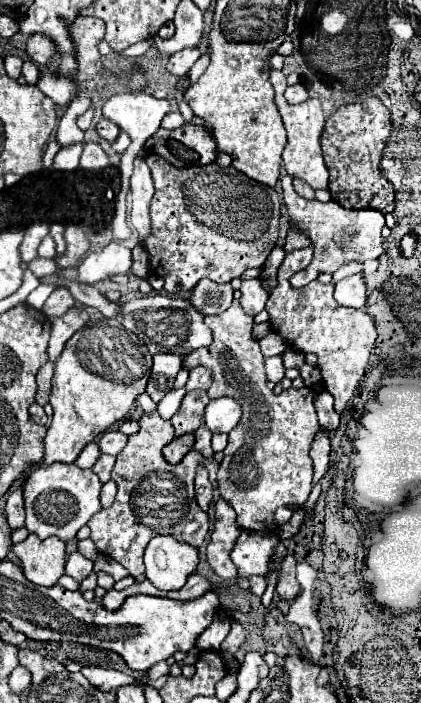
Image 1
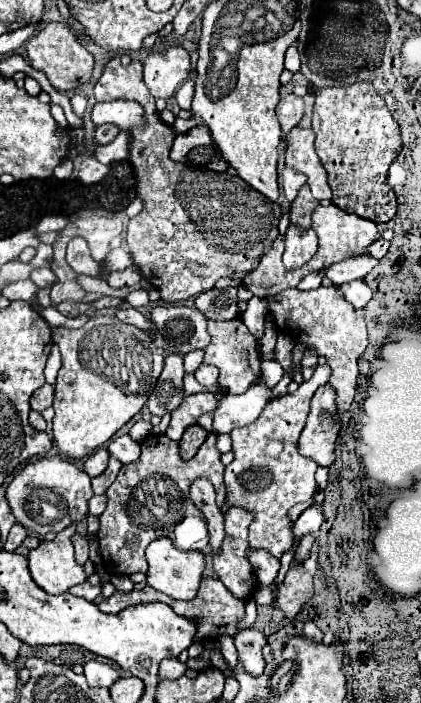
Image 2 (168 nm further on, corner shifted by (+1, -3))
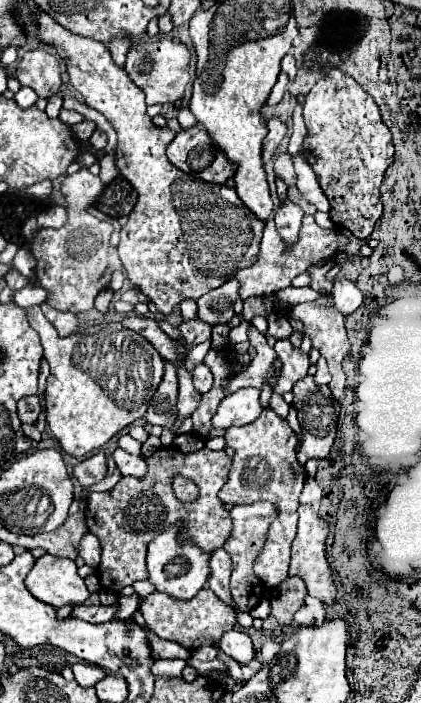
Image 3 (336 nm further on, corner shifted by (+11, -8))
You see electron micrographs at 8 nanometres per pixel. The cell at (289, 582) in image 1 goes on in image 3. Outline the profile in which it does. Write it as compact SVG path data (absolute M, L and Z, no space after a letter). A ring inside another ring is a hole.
M287 578L275 590L271 590L271 616L279 624L291 624L293 614L303 606L305 596L305 582L301 578Z

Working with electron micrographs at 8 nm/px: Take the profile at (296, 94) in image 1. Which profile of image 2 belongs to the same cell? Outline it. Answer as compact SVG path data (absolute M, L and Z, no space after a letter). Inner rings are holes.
M285 95L281 97L279 105L277 105L277 117L279 117L279 123L281 123L281 129L283 129L283 137L287 135L287 131L291 127L295 127L299 121L301 121L301 115L303 115L303 109L305 109L305 103L301 97L297 95Z

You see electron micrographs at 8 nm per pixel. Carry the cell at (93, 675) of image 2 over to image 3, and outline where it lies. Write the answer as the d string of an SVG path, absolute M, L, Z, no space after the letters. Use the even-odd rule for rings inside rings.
M75 664L73 666L73 674L75 674L75 680L79 686L95 686L95 682L103 680L105 678L105 670L99 668L99 666L93 666L93 664Z

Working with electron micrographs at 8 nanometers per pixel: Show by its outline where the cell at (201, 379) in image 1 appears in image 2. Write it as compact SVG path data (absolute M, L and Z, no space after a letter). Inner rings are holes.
M201 365L197 371L195 371L195 379L203 385L203 387L211 387L217 383L217 373L219 369L211 367L211 365Z

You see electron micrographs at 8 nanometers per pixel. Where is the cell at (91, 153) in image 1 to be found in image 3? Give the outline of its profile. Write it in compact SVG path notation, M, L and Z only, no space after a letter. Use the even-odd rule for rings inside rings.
M87 168L65 176L61 182L61 194L67 200L67 224L57 230L41 228L29 242L29 250L37 258L37 280L49 290L49 304L61 312L79 314L91 310L97 294L109 286L113 272L123 268L117 248L109 242L114 231L111 219L93 206L101 192L103 184L99 176L93 176Z

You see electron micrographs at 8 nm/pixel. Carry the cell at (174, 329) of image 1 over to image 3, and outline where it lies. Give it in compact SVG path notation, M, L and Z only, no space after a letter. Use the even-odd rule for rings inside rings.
M189 320L189 322L183 322L179 326L179 332L181 332L181 340L185 342L187 348L191 346L197 346L205 340L211 338L211 326L201 322L201 320Z

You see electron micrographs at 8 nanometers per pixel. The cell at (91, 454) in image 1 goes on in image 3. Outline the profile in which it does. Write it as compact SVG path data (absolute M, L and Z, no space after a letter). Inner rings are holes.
M97 452L91 458L79 462L73 468L73 474L75 474L75 478L79 480L79 484L83 488L89 488L89 486L101 482L105 478L105 474L107 474L107 458L105 458L105 454Z

